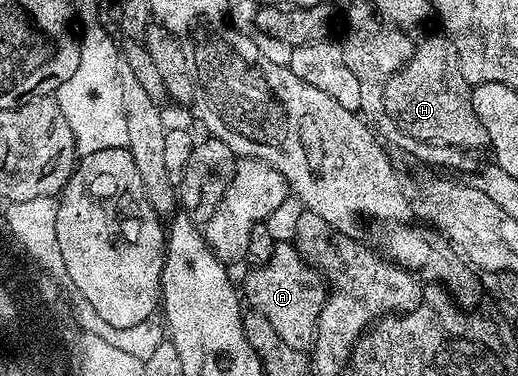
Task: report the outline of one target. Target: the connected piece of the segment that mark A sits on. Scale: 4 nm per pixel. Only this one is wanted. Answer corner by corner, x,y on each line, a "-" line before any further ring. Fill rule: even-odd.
291,242
276,243
273,258
252,267
250,271
243,284
241,280
241,292
250,311
263,315
289,346
300,350
310,349
315,342
315,331
323,303
329,295
322,275
303,259
299,249

